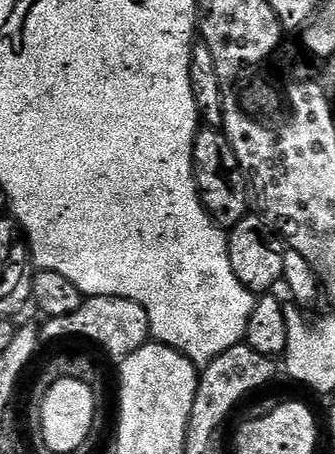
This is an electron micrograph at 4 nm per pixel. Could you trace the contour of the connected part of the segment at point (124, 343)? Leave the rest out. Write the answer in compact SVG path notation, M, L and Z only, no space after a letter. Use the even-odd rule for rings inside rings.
M92 295L84 298L81 309L77 313L69 313L69 317L47 319L41 327L44 340L63 339L66 335L76 335L79 339L88 339L99 347L104 347L111 355L126 357L141 349L151 339L151 322L149 313L137 305L137 301L129 301L121 297L105 297Z

